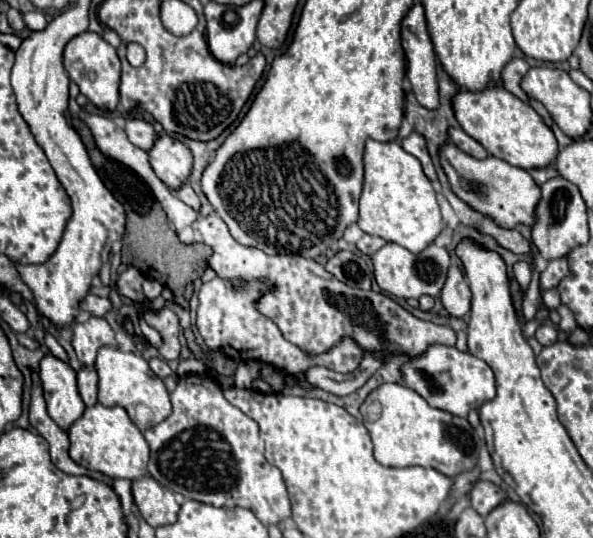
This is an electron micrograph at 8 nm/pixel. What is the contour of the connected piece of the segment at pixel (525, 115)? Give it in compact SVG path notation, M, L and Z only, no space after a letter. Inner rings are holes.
M487 87L481 93L459 91L459 95L453 97L453 107L465 133L477 139L489 155L521 169L545 169L555 163L559 145L553 129L545 125L543 117L533 107L511 95L507 89Z

